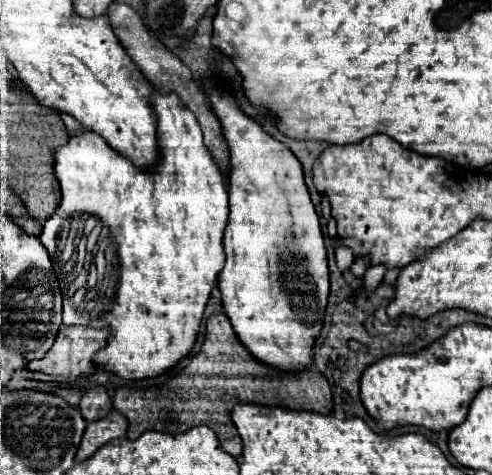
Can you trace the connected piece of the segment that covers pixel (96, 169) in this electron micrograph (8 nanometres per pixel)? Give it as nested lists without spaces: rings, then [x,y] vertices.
[[[152,88],[152,110],[158,116],[158,132],[156,132],[158,134],[158,160],[152,168],[138,168],[132,160],[114,152],[114,148],[110,144],[106,144],[106,140],[102,136],[98,136],[96,132],[86,130],[86,128],[80,128],[76,134],[72,134],[68,138],[68,142],[64,146],[60,146],[54,152],[54,158],[56,158],[54,170],[56,170],[56,178],[60,182],[62,200],[60,200],[60,206],[54,210],[54,214],[46,220],[42,234],[40,234],[40,240],[50,254],[50,260],[52,260],[52,266],[54,266],[54,272],[58,276],[60,290],[64,296],[64,324],[92,326],[92,328],[110,326],[112,336],[109,337],[107,346],[94,354],[93,362],[108,372],[114,372],[120,378],[130,378],[130,380],[154,378],[154,376],[166,372],[168,368],[172,368],[174,364],[178,364],[192,350],[192,346],[196,342],[196,334],[200,330],[200,320],[204,316],[204,306],[212,292],[212,282],[216,280],[216,276],[224,264],[222,232],[224,232],[226,218],[228,218],[226,180],[224,180],[220,168],[216,168],[216,160],[212,160],[212,156],[208,156],[208,148],[204,148],[204,142],[202,142],[204,136],[200,132],[200,126],[196,124],[196,116],[192,116],[192,112],[188,112],[188,108],[184,108],[184,104],[180,104],[180,96],[176,96],[176,92],[160,92],[156,88]]]

